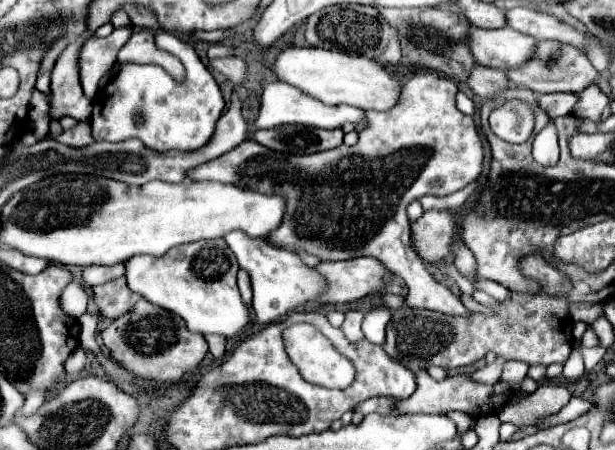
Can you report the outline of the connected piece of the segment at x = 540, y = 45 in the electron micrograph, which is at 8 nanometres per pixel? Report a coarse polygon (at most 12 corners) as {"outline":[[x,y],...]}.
{"outline":[[537,41],[515,87],[581,93],[597,71],[579,49]]}

